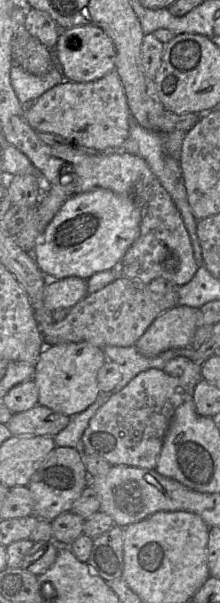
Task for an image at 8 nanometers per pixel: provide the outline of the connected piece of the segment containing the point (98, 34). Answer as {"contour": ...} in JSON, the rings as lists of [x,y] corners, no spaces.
{"contour":[[[77,26],[62,30],[55,47],[65,80],[88,83],[99,80],[116,69],[116,48],[111,38],[99,27]]]}

